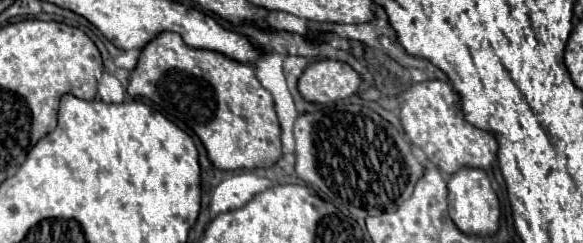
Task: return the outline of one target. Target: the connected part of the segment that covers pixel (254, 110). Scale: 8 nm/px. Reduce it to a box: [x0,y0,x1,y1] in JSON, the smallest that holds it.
[127,33,283,169]

